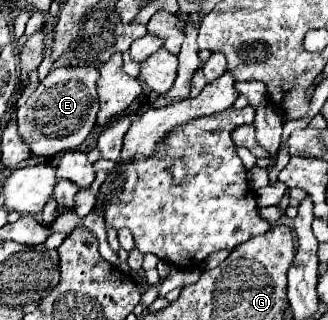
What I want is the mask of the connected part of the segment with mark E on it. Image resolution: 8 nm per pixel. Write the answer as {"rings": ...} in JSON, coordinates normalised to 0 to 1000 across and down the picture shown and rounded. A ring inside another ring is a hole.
{"rings":[[[290,200],[162,213],[137,250],[119,256],[88,313],[52,338],[58,425],[95,463],[101,488],[168,488],[174,475],[229,469],[271,425],[302,344],[290,275],[296,244],[302,213],[290,213]]]}

